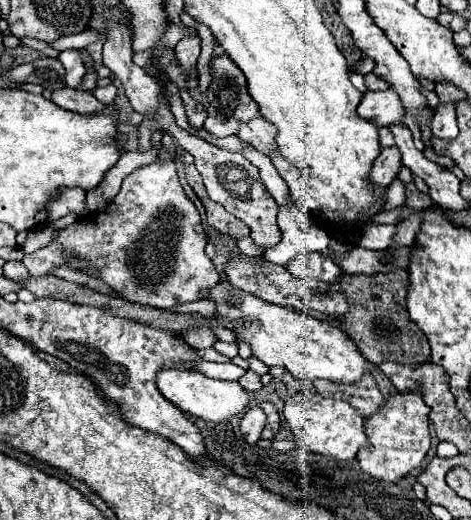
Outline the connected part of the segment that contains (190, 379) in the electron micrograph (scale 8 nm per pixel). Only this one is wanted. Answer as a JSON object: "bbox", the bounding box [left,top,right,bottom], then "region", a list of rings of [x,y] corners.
{"bbox":[156,370,248,422],"region":[[[160,370],[160,374],[156,374],[156,388],[182,412],[200,416],[210,422],[224,422],[248,406],[248,394],[238,382],[208,378],[196,370]]]}

